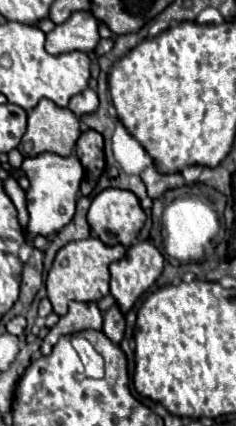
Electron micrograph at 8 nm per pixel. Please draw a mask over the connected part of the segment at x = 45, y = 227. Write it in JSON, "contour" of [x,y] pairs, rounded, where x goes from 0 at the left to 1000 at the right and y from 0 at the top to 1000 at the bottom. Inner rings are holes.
{"contour":[[[195,354],[153,369],[102,369],[85,397],[110,406],[127,425],[127,444],[110,453],[119,500],[127,500],[119,566],[136,566],[153,552],[186,552],[186,556],[237,552],[280,523],[305,519],[305,505],[322,495],[322,462],[356,415],[356,397],[339,378],[314,364],[254,369],[237,359]]]}

